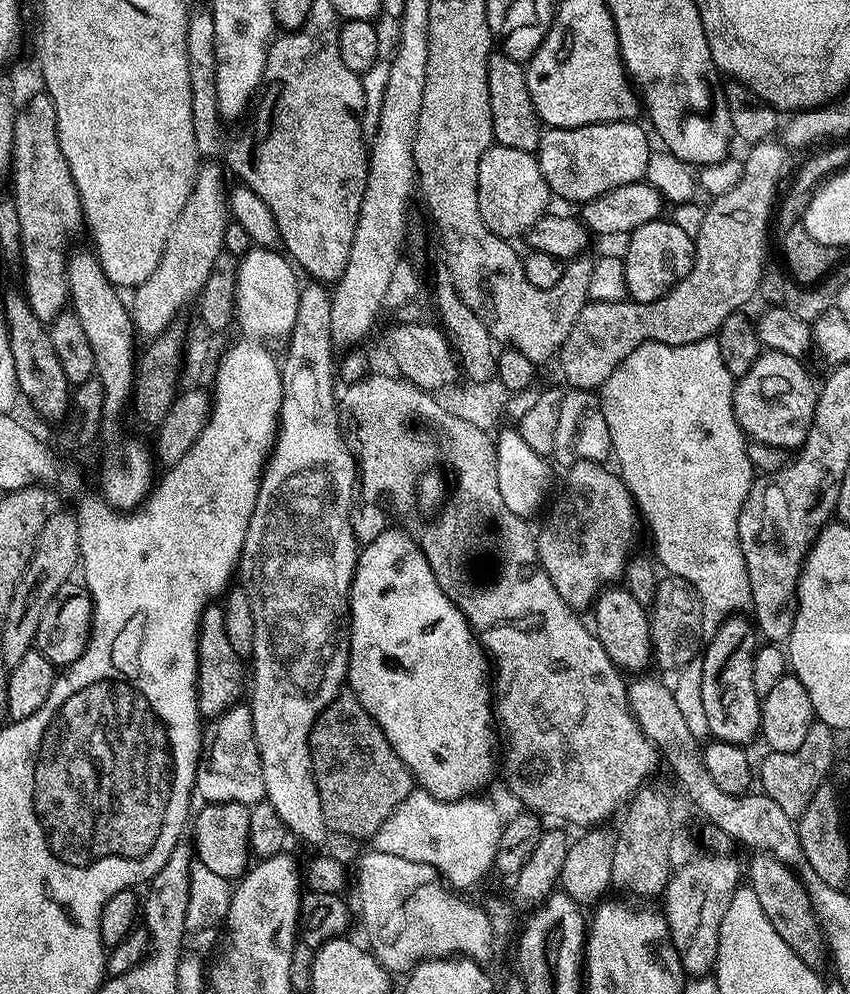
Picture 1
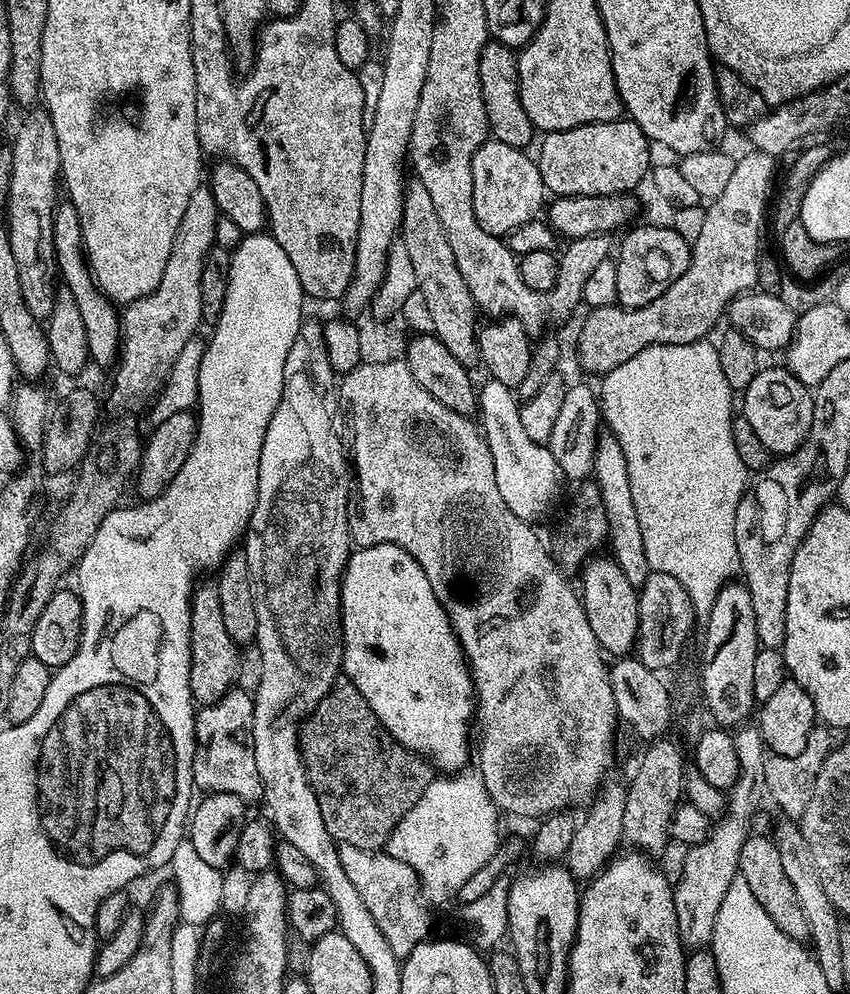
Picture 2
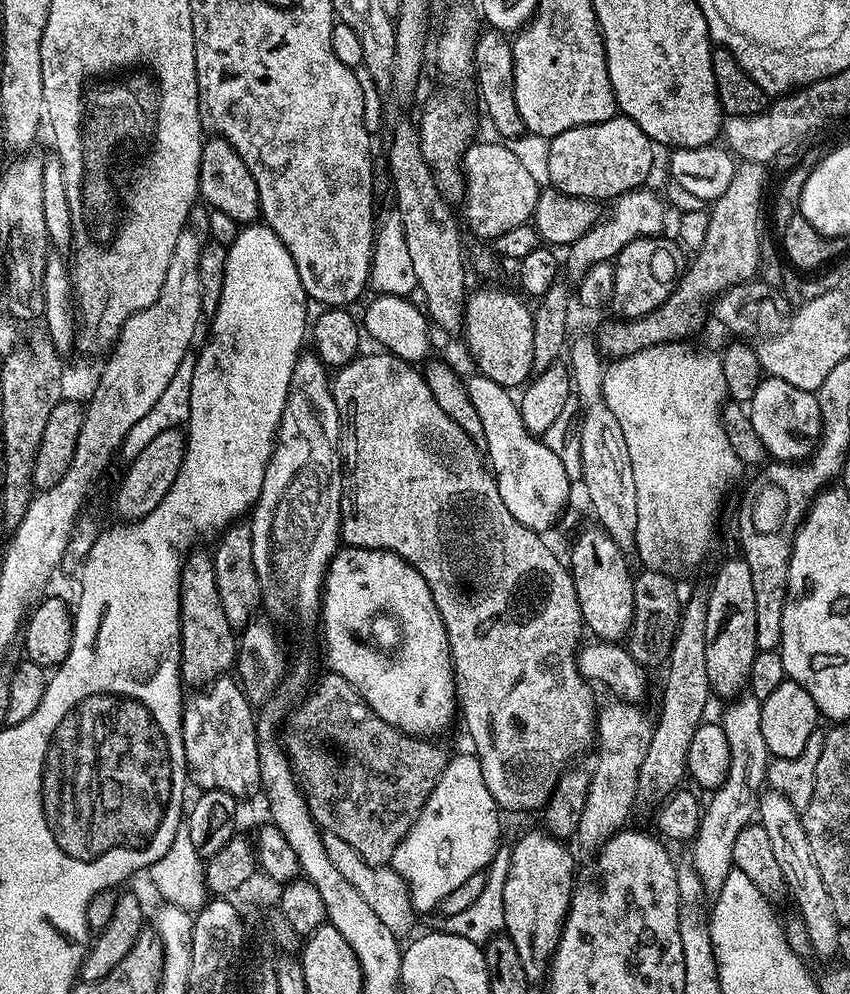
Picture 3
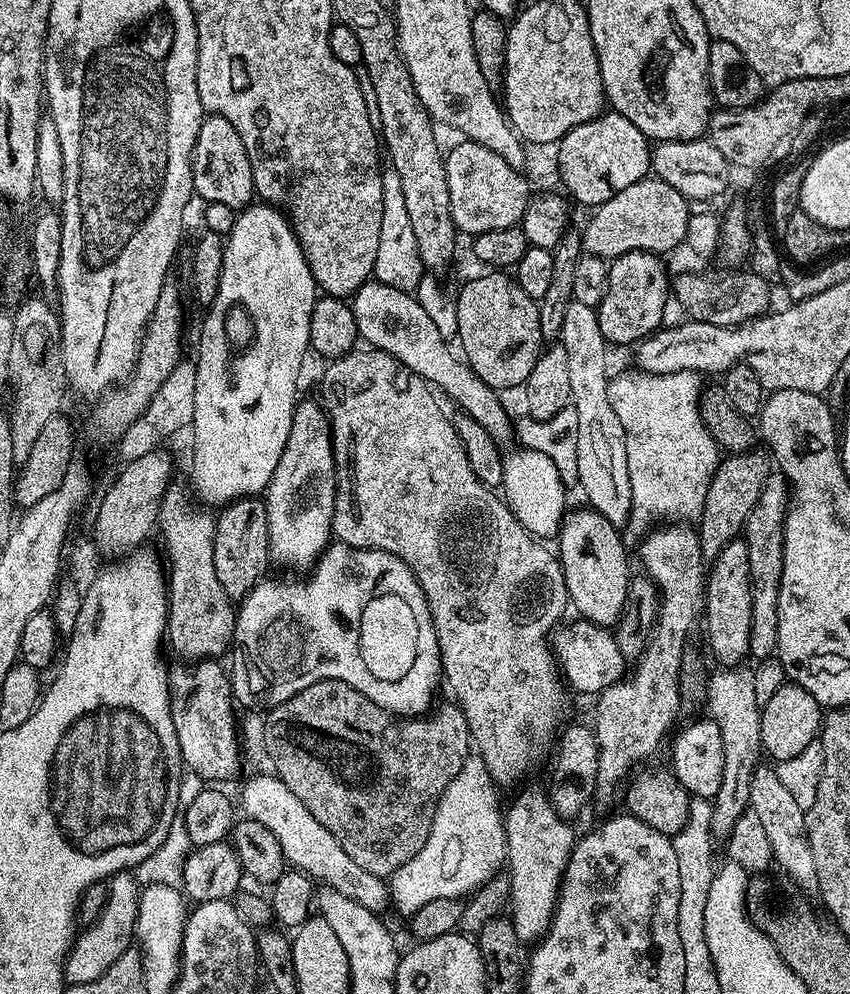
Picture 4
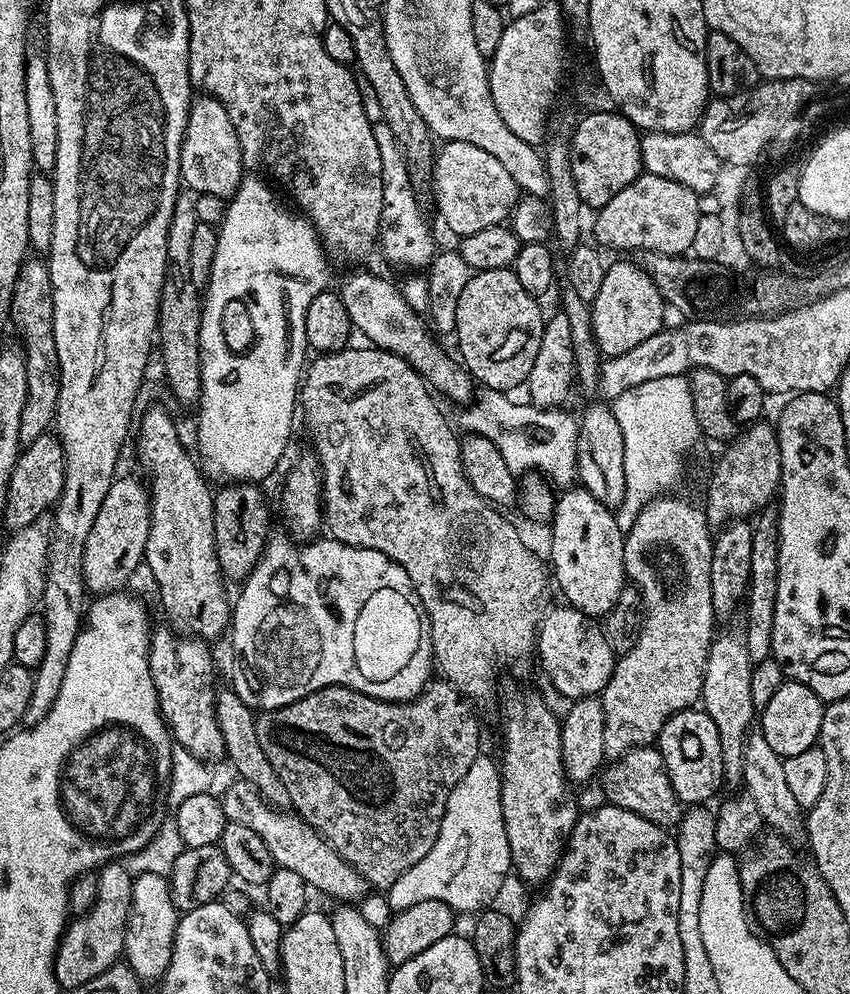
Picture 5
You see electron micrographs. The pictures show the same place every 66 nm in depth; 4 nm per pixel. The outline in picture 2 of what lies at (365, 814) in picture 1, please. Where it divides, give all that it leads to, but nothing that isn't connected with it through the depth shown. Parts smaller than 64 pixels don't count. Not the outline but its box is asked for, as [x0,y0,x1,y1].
[300,678,434,852]

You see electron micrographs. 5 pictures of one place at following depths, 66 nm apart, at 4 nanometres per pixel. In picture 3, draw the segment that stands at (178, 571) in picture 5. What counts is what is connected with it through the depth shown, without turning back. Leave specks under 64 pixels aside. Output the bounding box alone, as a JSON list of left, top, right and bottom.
[180,552,238,690]

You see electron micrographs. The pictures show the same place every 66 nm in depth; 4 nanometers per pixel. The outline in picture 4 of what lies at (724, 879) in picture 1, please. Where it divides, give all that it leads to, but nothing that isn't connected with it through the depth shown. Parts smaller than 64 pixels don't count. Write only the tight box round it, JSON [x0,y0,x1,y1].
[707,666,761,837]

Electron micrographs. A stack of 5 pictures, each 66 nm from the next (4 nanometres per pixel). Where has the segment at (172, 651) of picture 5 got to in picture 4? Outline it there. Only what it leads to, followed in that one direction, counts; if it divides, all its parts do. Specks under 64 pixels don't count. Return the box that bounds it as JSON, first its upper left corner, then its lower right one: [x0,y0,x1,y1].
[168,659,240,782]

